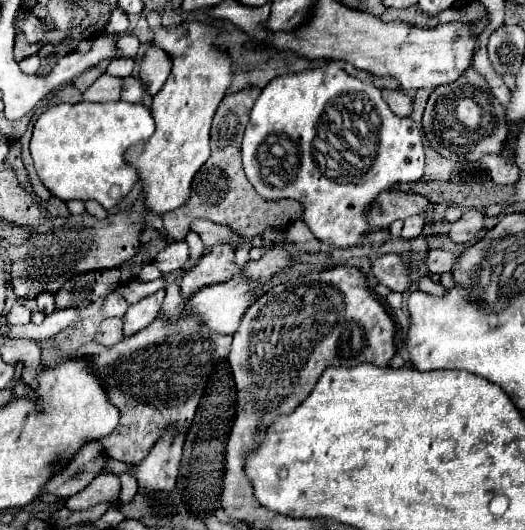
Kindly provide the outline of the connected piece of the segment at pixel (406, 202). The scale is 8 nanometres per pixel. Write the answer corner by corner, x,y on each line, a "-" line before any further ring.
381,192
375,204
369,210
369,224
373,228
389,228
395,220
405,220
407,216
427,214
429,200
419,194
405,194
405,192

